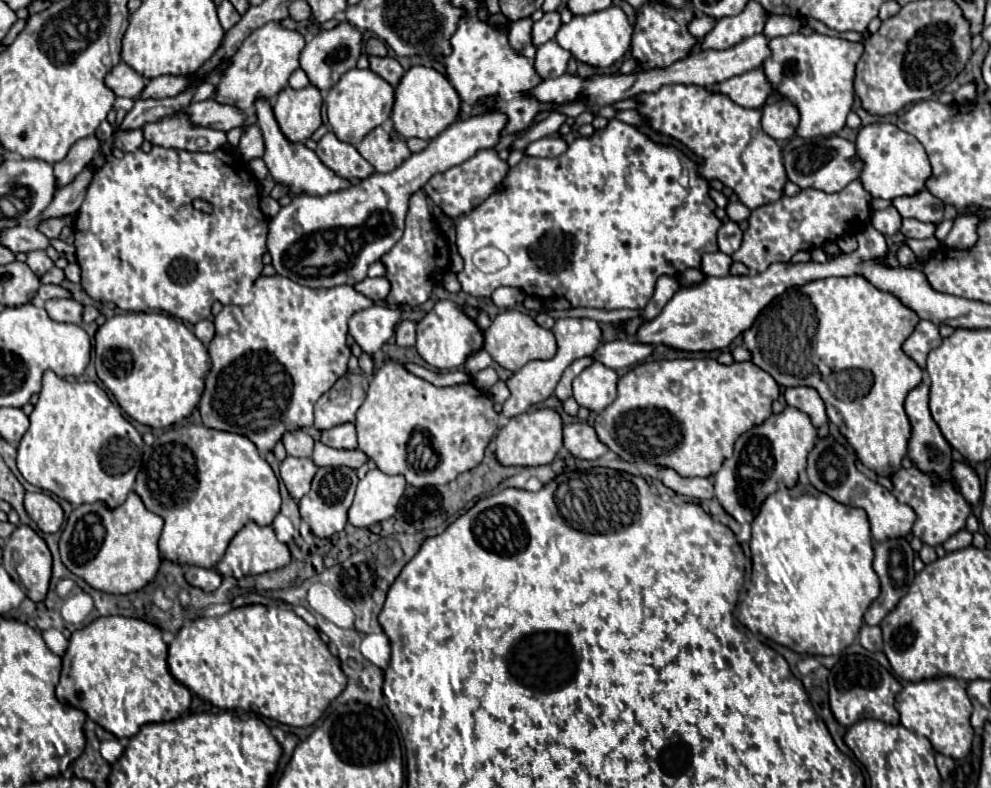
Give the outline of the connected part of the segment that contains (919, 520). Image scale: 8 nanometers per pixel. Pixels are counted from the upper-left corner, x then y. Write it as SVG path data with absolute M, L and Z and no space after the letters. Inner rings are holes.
M914 466L896 470L890 480L892 480L892 494L902 504L908 504L916 512L916 524L912 528L912 534L918 536L924 544L938 546L966 526L966 518L970 516L970 504L962 498L962 494L954 484L938 482L934 476L928 476Z

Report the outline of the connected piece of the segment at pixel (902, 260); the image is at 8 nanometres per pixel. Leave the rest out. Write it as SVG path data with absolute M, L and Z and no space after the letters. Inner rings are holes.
M900 246L896 250L896 260L898 260L900 266L910 266L910 264L916 262L916 256L914 256L914 252L908 246Z

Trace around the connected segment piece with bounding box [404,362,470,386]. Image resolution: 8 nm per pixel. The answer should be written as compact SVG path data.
M406 362L404 368L428 382L432 382L434 386L454 386L454 384L464 384L464 382L470 382L470 376L462 370L450 370L450 372L434 372L434 370L428 370L424 366L418 366L418 364L412 364L412 362Z

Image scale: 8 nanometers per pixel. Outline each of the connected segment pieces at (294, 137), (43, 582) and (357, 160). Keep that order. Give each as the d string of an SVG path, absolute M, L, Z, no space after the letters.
M284 88L272 104L276 122L290 142L306 142L322 124L322 96L318 88Z
M18 526L7 546L12 548L14 567L26 596L32 602L42 602L52 574L52 554L46 542L30 526Z
M326 132L320 138L316 154L324 166L336 172L336 176L342 176L348 180L352 178L364 180L370 174L374 174L374 166L370 166L352 144L338 140L334 132Z

